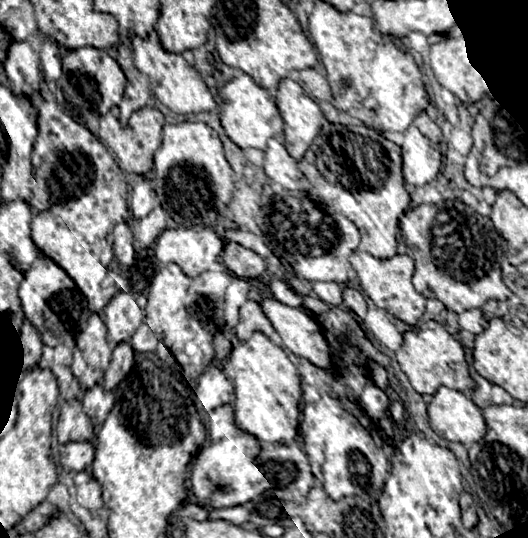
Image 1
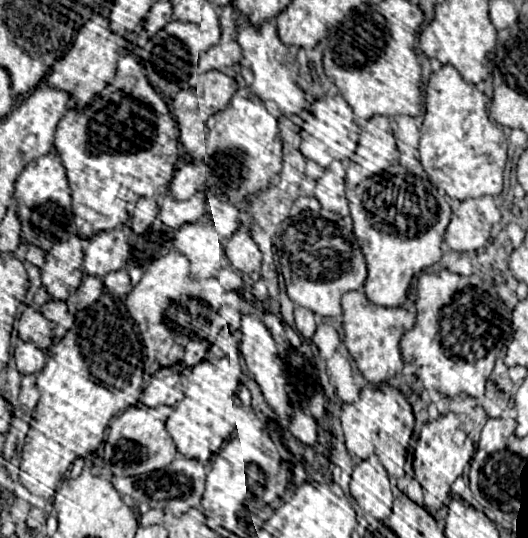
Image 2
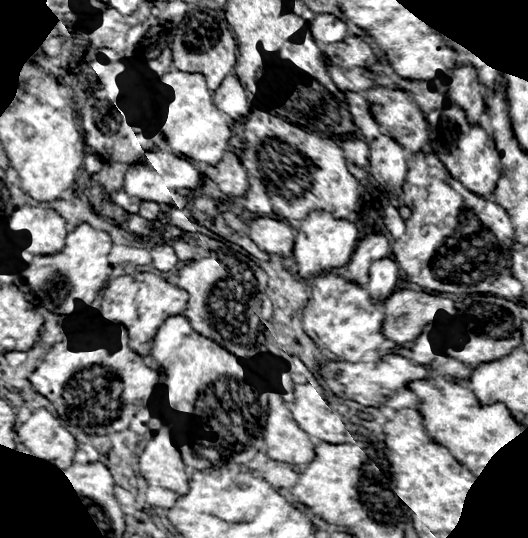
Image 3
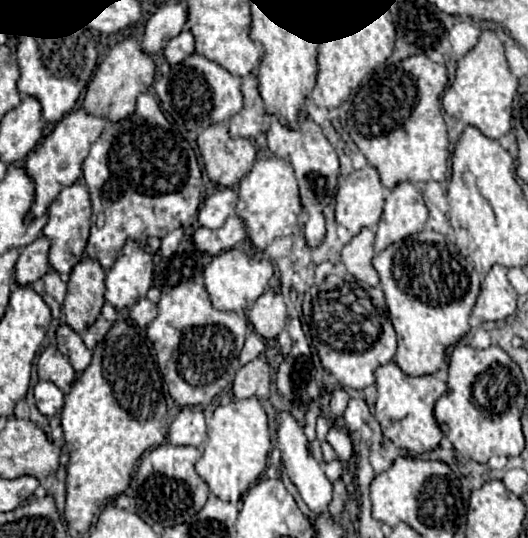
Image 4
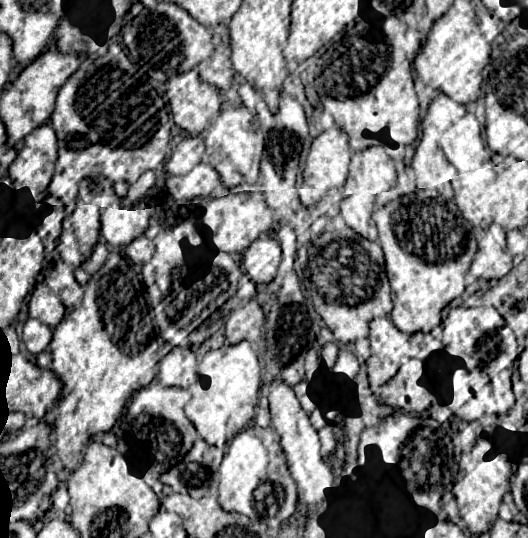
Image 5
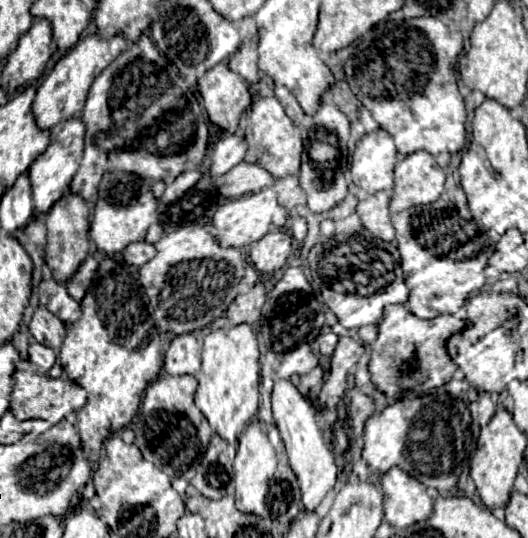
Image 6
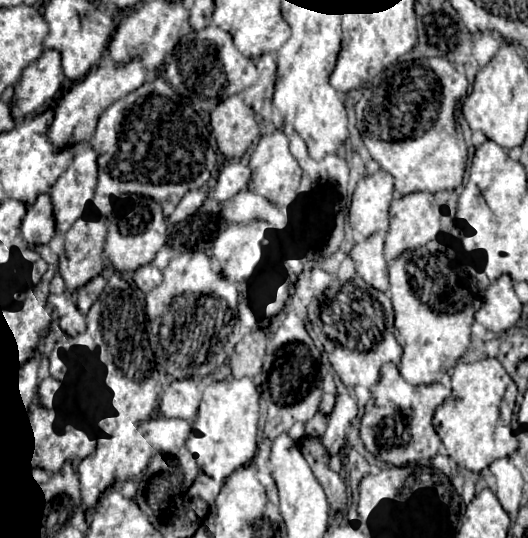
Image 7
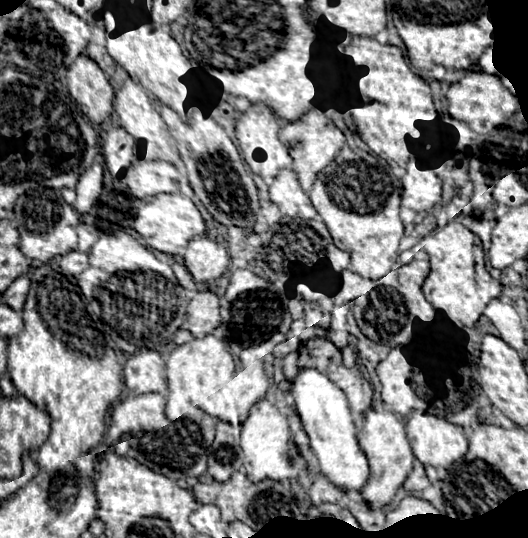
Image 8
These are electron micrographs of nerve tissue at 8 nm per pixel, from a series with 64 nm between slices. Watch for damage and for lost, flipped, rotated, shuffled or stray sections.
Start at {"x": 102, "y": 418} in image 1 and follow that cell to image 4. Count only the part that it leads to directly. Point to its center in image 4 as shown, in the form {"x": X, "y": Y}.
{"x": 70, "y": 343}

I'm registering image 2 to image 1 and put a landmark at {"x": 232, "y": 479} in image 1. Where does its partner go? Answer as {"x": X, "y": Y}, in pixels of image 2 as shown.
{"x": 136, "y": 449}

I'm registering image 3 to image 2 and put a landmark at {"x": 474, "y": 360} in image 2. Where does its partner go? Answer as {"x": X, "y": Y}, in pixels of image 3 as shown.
{"x": 65, "y": 384}

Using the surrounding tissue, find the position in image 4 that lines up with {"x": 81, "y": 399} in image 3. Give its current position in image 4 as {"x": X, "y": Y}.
{"x": 500, "y": 397}

